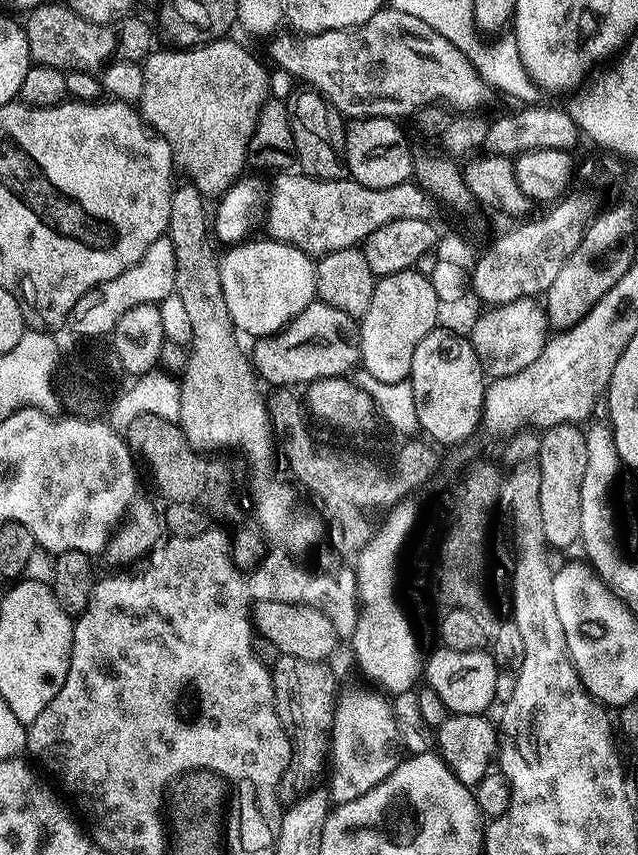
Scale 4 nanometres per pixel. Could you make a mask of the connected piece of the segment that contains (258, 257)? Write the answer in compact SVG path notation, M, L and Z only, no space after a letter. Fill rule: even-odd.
M265 238L254 244L245 242L241 245L231 247L225 257L220 261L220 277L222 278L222 294L226 298L226 310L232 319L233 329L245 332L251 338L263 338L274 336L281 330L287 328L296 316L306 310L316 294L316 266L313 257L295 248L290 242Z

